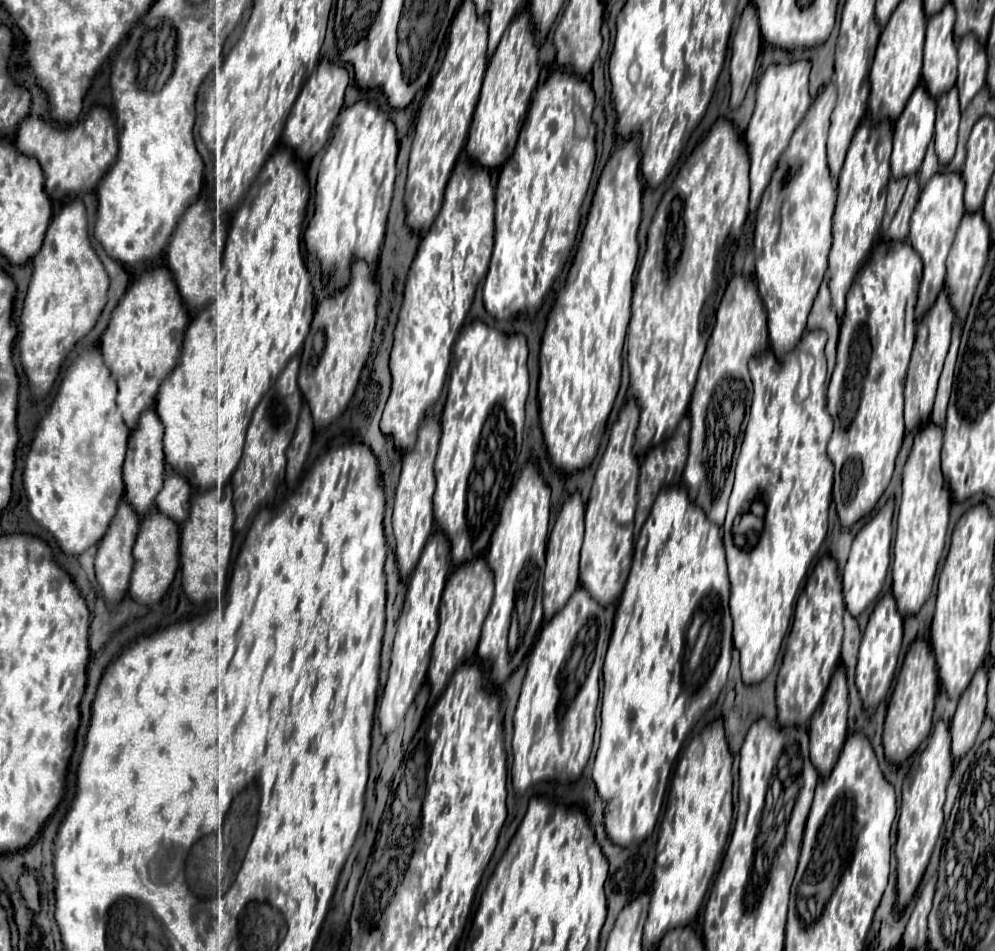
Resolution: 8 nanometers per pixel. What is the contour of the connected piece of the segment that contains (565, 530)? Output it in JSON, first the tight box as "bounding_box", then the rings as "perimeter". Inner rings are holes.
{"bounding_box":[543,493,585,621],"perimeter":[[[575,493],[573,497],[569,497],[563,503],[561,513],[557,515],[555,527],[551,531],[549,537],[549,545],[547,545],[547,565],[545,565],[545,581],[543,581],[543,609],[545,609],[545,621],[551,621],[551,617],[563,609],[563,605],[569,601],[569,597],[577,591],[579,587],[579,551],[581,551],[581,543],[583,543],[583,513],[585,513],[585,505],[579,497],[579,493]]]}

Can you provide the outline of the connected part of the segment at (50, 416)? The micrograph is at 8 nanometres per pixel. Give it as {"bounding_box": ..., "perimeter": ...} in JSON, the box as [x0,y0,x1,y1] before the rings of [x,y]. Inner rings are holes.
{"bounding_box":[23,347,129,557],"perimeter":[[[93,347],[91,351],[81,353],[65,371],[59,393],[49,407],[49,413],[41,419],[29,455],[25,459],[23,485],[29,497],[29,513],[43,529],[47,529],[55,537],[59,549],[65,555],[77,557],[105,535],[125,493],[121,467],[127,451],[129,429],[125,427],[121,413],[117,411],[115,395],[117,385],[113,375],[109,373],[109,367],[103,361],[101,349]]]}

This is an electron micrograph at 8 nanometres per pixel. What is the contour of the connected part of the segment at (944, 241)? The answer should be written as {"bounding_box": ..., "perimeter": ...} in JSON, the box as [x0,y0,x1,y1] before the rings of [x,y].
{"bounding_box":[909,173,965,321],"perimeter":[[[937,173],[929,179],[925,189],[921,191],[919,203],[911,215],[911,231],[909,231],[909,243],[911,247],[921,255],[923,259],[923,277],[917,291],[917,321],[925,317],[925,313],[931,309],[931,305],[937,301],[937,295],[945,287],[945,259],[953,245],[959,221],[965,215],[963,205],[963,179],[959,173]]]}

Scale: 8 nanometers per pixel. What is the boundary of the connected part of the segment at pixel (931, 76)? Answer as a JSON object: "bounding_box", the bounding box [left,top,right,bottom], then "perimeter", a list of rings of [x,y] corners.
{"bounding_box":[923,3,957,99],"perimeter":[[[947,3],[941,13],[933,15],[927,23],[925,37],[925,61],[923,61],[923,85],[933,99],[957,81],[957,45],[953,39],[955,7]]]}

